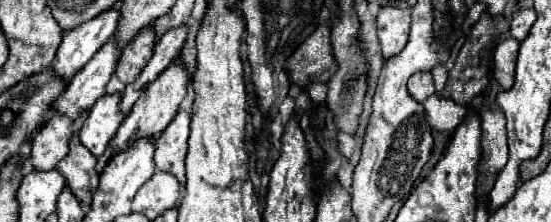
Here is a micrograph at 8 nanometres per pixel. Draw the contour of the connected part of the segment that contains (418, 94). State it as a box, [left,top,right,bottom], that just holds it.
[408,72,436,102]

